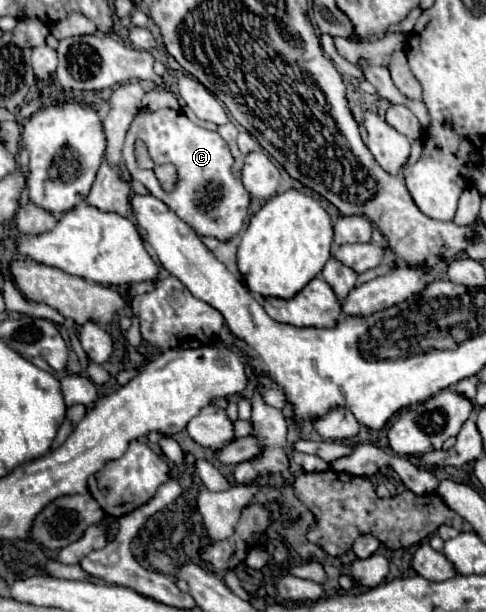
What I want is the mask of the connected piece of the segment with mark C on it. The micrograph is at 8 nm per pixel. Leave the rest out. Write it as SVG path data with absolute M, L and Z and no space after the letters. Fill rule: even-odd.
M140 110L132 120L126 144L124 144L124 164L132 178L140 180L148 192L160 198L170 210L178 214L198 236L212 236L220 242L230 242L244 230L250 210L250 192L240 182L242 178L232 172L234 156L228 142L218 134L206 128L196 126L178 110ZM142 140L148 146L148 152L154 164L174 164L178 172L178 184L172 190L164 190L152 170L140 170L134 162L134 142Z

